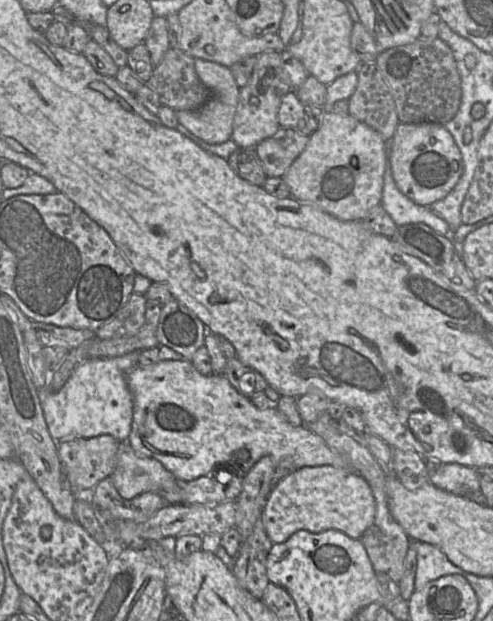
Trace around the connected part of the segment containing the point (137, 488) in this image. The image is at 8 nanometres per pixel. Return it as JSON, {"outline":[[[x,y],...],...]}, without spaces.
{"outline":[[[128,441],[120,442],[117,464],[111,478],[118,493],[127,500],[144,492],[157,491],[167,481],[177,481],[161,462],[138,455]]]}

